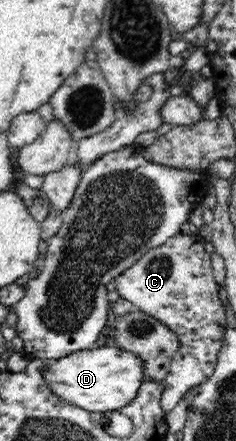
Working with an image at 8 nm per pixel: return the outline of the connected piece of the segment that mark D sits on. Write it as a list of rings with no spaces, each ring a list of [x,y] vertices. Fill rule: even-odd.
[[[115,345],[82,350],[58,359],[46,360],[46,367],[40,372],[48,390],[60,400],[96,413],[119,410],[128,405],[136,397],[140,383],[145,379],[142,360],[136,354]]]

